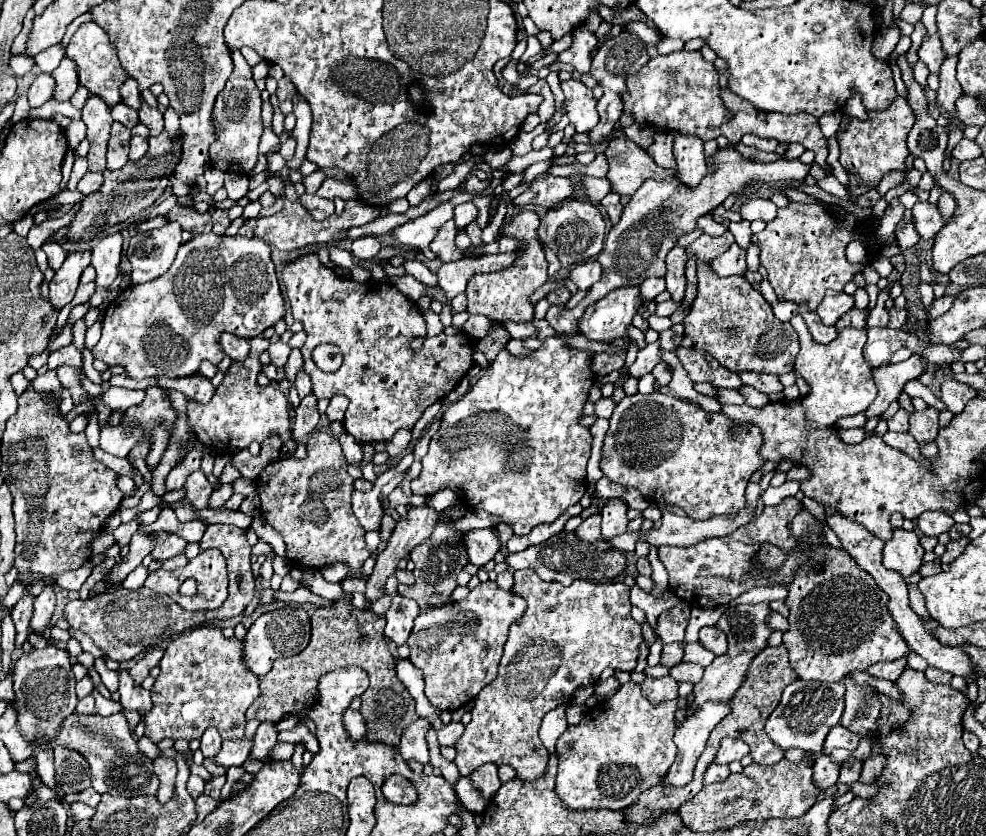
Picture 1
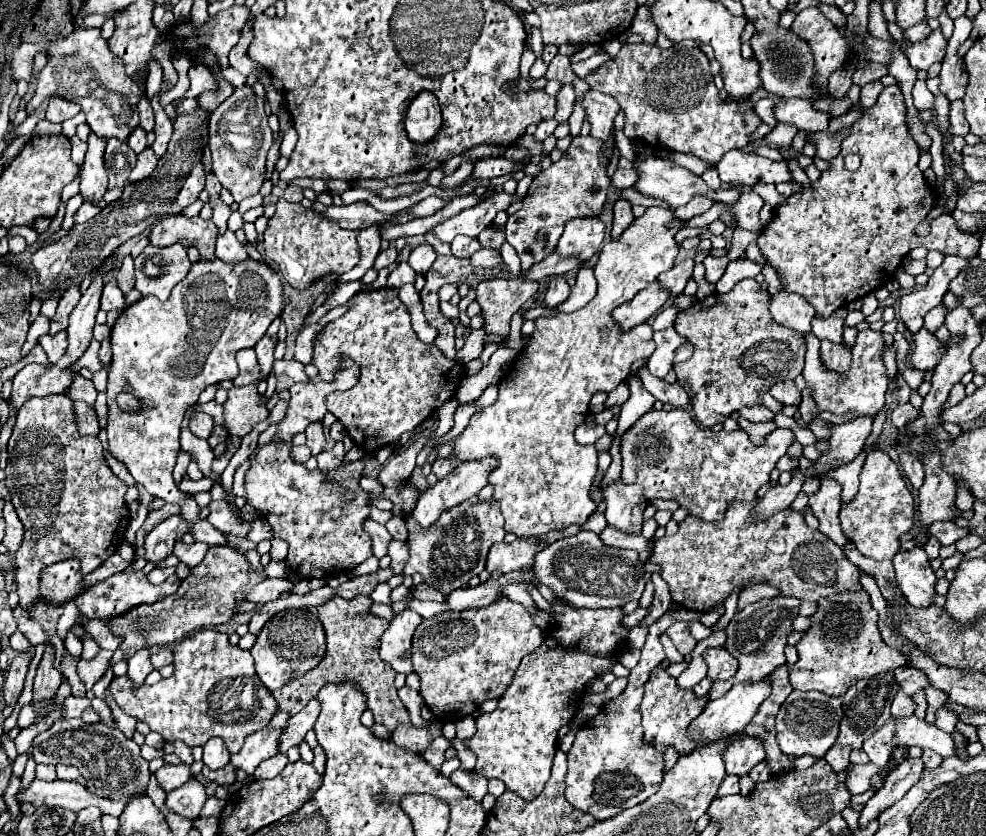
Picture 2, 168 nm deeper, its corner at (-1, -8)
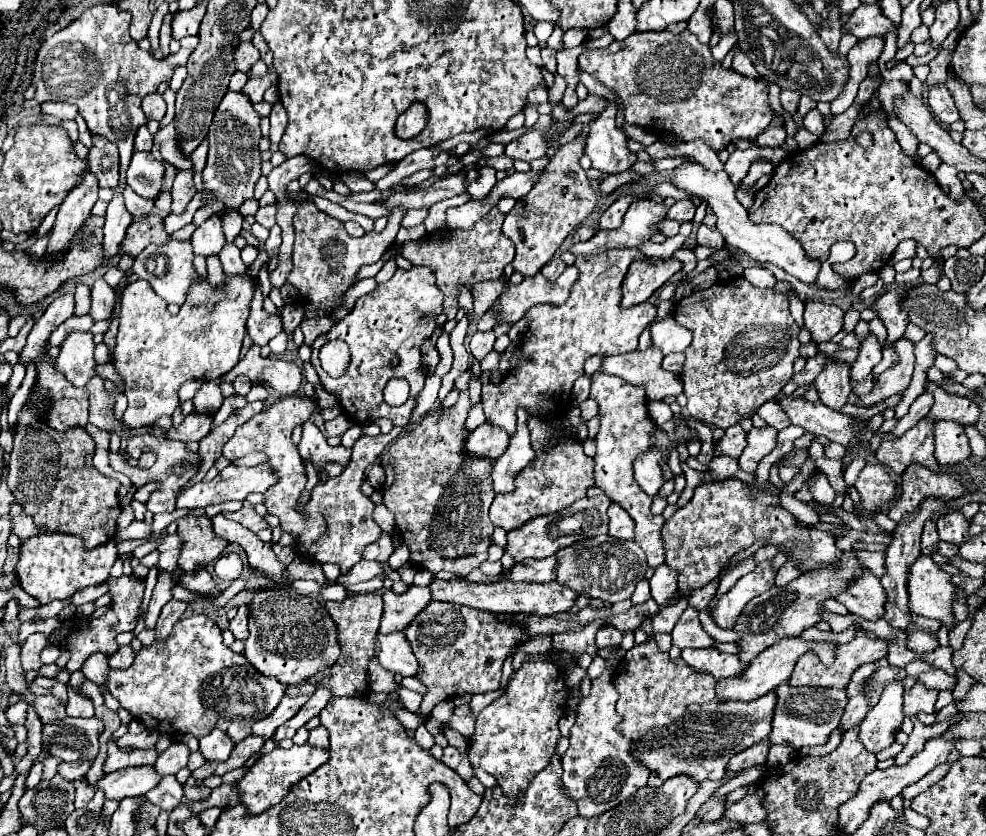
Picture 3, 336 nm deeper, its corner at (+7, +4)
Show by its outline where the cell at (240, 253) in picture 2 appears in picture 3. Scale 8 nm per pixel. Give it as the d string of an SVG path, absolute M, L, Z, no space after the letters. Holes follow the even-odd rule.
M225 244L223 250L219 252L219 260L223 264L223 270L227 274L241 274L245 270L245 264L241 260L241 254L239 254L239 248L235 244Z

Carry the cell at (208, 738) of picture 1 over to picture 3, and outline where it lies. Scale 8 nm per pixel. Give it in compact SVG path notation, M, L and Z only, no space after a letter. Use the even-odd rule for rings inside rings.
M213 730L211 734L199 740L199 750L207 760L227 760L233 748L233 740L227 738L221 730Z

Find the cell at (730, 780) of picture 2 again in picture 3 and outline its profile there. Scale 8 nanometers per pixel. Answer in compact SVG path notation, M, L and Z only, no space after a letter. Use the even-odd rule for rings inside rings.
M765 738L765 742L759 742L759 744L743 750L743 752L731 756L731 760L729 760L729 764L727 764L727 774L725 774L725 776L737 774L737 772L741 772L741 770L745 770L745 768L749 768L749 766L753 766L753 764L765 762L767 750L769 750L769 748L767 748L767 738Z

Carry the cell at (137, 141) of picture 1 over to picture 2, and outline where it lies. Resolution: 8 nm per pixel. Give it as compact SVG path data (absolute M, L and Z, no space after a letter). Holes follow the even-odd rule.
M147 148L145 152L141 152L141 154L137 156L137 164L135 164L135 168L131 170L129 182L135 184L135 182L141 182L141 180L149 178L149 176L153 174L155 166L157 166L157 158L155 158L155 154L151 154L151 148Z

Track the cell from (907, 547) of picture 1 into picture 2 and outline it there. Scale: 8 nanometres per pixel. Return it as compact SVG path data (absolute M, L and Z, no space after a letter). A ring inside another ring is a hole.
M913 548L907 552L897 552L893 564L895 564L899 588L903 590L909 604L915 608L933 606L937 576L931 570L925 550Z

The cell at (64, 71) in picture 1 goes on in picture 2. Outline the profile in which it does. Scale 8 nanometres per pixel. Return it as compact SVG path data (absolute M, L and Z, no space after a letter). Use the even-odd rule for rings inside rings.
M51 98L49 100L49 106L47 106L47 120L53 122L53 124L61 124L65 122L67 118L73 118L75 114L79 114L81 108L75 106L73 102L67 102L65 98Z

